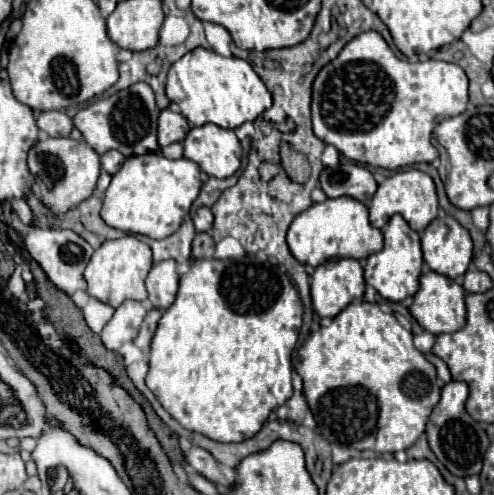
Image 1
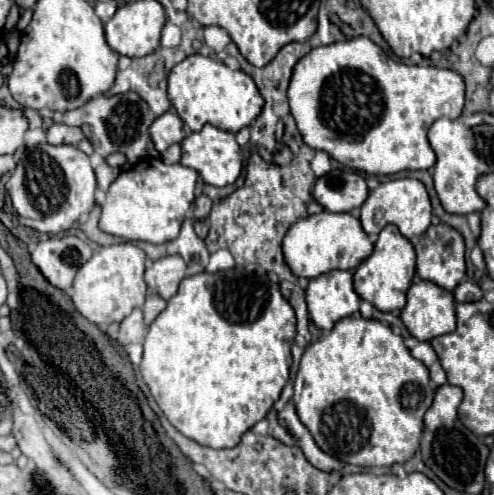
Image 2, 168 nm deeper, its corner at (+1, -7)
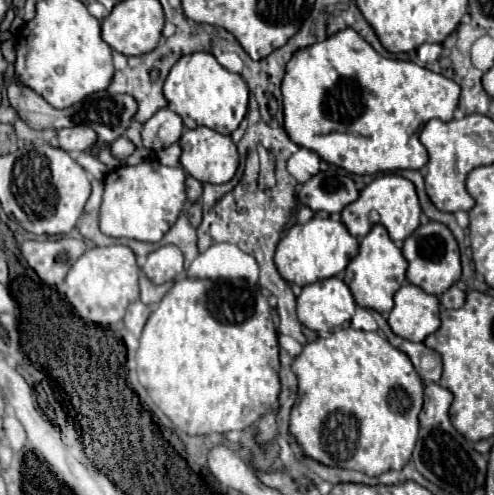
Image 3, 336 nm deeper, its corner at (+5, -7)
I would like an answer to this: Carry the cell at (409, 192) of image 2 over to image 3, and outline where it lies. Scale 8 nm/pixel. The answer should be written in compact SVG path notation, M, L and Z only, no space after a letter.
M382 175L376 177L370 185L366 185L366 189L360 193L360 197L350 203L350 207L346 207L342 211L342 223L346 223L348 231L354 237L364 237L370 231L370 221L368 221L368 213L370 211L378 211L380 213L380 221L382 225L388 229L390 239L394 241L404 241L408 235L412 235L416 231L416 227L420 225L420 203L418 203L418 195L416 195L416 187L412 181L400 177L400 175Z

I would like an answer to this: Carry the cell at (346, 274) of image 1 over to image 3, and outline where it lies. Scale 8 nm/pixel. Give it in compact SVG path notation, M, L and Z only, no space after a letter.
M328 277L302 287L298 297L298 319L316 333L348 325L356 303L340 277Z

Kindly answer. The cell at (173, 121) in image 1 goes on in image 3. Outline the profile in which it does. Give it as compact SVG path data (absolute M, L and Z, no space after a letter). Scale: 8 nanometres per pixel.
M160 109L156 115L152 115L142 129L142 141L146 149L152 151L162 151L166 147L170 147L172 143L176 143L180 139L184 131L184 123L180 119L180 115L176 115L174 111Z

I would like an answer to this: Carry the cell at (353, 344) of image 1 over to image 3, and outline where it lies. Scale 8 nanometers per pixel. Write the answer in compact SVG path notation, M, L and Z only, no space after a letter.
M352 327L336 329L336 331L332 331L330 335L320 337L320 339L316 339L316 341L308 343L308 345L302 349L302 353L294 359L292 371L294 371L296 379L298 379L298 401L296 401L296 405L292 407L292 411L290 411L290 433L296 437L298 445L302 447L302 451L304 451L308 457L312 457L312 459L316 459L316 461L320 461L320 463L324 463L324 465L364 471L366 475L372 475L372 477L376 477L376 475L380 475L380 473L384 473L384 471L390 471L390 469L400 471L400 469L408 463L408 459L410 459L410 455L412 455L412 449L414 449L414 443L416 443L416 439L418 439L418 413L420 413L420 409L422 409L424 385L422 385L422 379L420 379L420 375L416 373L412 361L408 359L408 355L402 353L400 349L392 347L386 337L382 337L382 335L376 333L376 331L370 333L370 331L358 331L358 329L352 329Z

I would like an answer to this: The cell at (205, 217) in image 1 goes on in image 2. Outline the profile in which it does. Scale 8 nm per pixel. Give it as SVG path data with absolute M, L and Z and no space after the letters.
M198 195L196 201L194 201L194 217L196 219L206 219L208 213L210 213L210 207L212 207L212 201L206 199L206 195Z

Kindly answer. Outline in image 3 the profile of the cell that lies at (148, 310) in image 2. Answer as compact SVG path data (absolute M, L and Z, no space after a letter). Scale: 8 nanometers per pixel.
M140 275L140 293L142 293L142 303L154 307L162 295L166 295L166 291L172 287L172 283L164 283L164 285L154 285L150 283L150 279L146 279L146 275Z

